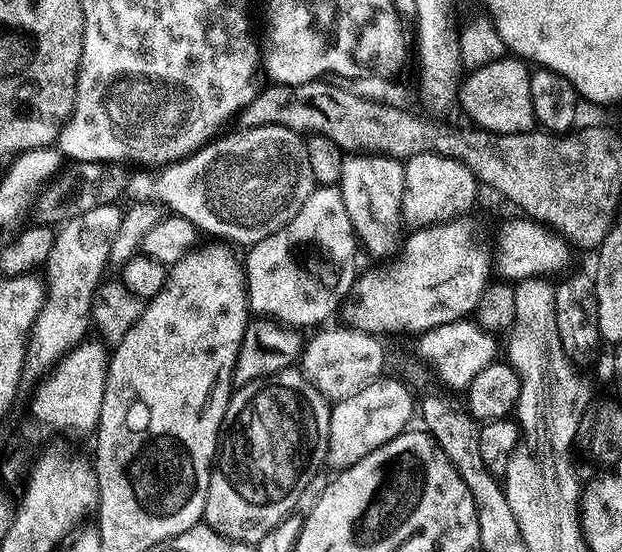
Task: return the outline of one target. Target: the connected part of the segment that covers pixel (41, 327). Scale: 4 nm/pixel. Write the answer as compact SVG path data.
M103 204L100 208L91 208L80 216L68 219L61 223L57 229L52 244L52 252L44 267L46 299L40 310L40 316L36 318L36 324L30 333L28 350L31 355L39 354L42 358L54 360L66 354L71 347L77 346L87 337L86 329L89 331L92 326L90 308L94 305L96 289L103 281L102 272L108 268L110 253L112 252L112 240L116 240L116 232L120 232L123 213L124 210L121 205Z

